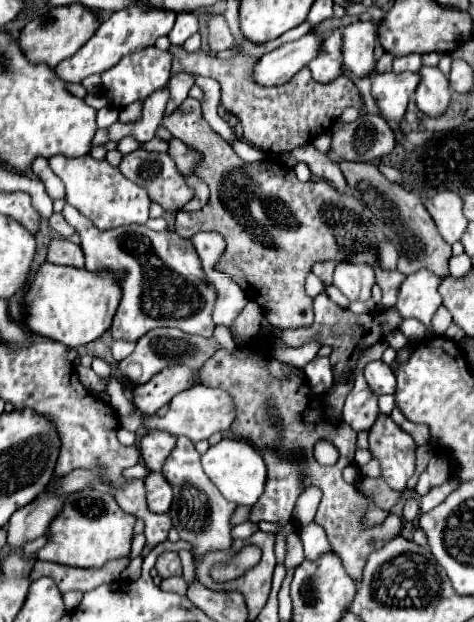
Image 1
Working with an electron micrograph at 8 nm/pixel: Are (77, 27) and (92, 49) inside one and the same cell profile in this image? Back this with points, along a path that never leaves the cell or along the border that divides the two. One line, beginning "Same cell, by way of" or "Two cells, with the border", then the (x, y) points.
Two cells, with the border (55, 68), (61, 62), (69, 59), (69, 56), (74, 55), (94, 35), (102, 19)

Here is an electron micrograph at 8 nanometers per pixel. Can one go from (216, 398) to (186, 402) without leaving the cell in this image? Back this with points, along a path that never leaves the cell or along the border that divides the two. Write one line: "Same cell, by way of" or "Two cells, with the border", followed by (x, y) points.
Same cell, by way of (201, 401)

